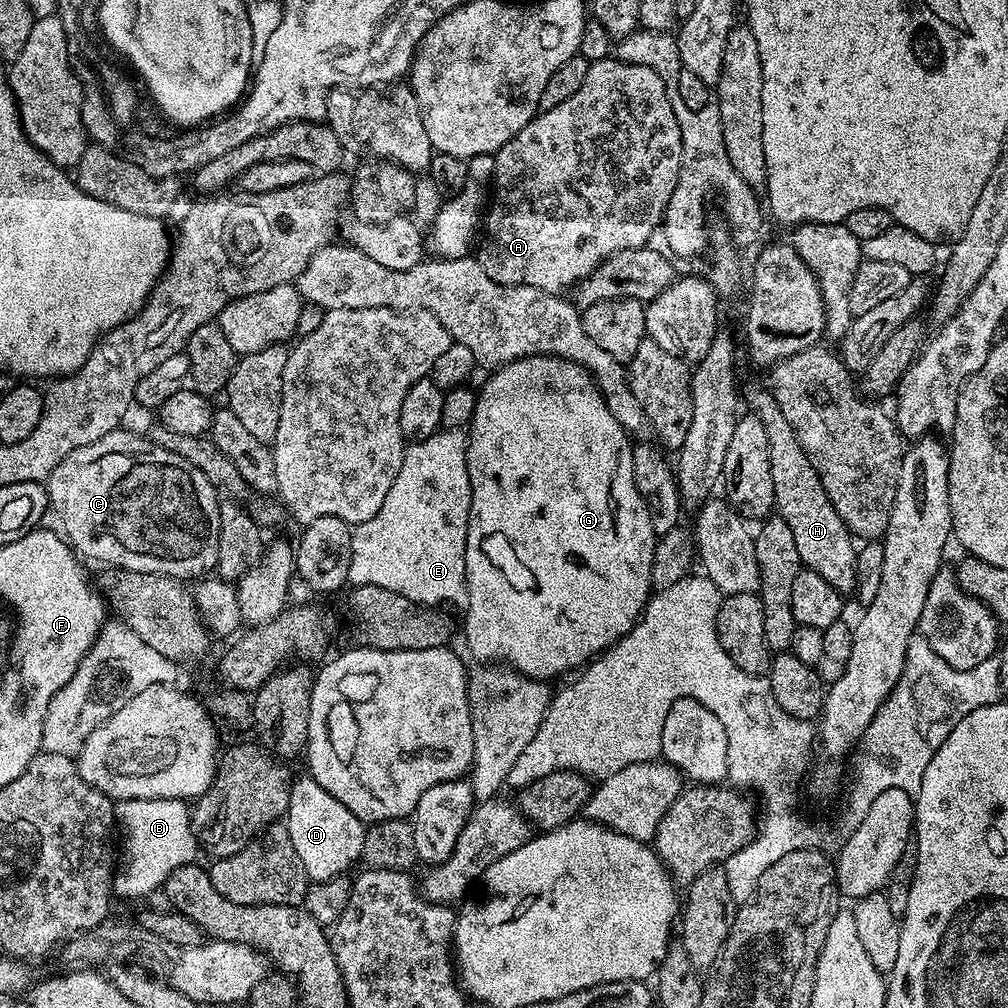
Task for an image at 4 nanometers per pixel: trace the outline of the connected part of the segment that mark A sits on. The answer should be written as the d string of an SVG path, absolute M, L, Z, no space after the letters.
M607 58L594 61L588 65L586 82L582 87L566 98L562 106L554 106L554 110L540 112L506 146L502 146L494 153L496 165L490 181L491 187L496 187L496 197L491 197L490 207L486 212L486 228L488 224L488 245L478 253L478 259L482 270L494 278L499 284L525 284L534 286L540 290L563 293L563 288L575 289L581 280L590 275L597 266L608 256L616 252L630 250L631 248L643 248L649 243L652 235L657 235L658 229L664 223L664 211L670 202L670 194L674 194L674 186L680 177L682 166L682 130L678 126L678 116L674 114L674 106L670 106L670 98L666 94L666 86L654 70L650 70L641 64L627 64L615 58Z

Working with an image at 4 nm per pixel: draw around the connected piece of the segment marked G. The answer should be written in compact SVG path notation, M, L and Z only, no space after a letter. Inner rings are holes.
M528 356L520 360L510 361L502 368L495 369L492 376L484 385L479 385L476 393L476 405L472 420L468 423L466 435L468 437L468 453L466 454L466 466L470 474L470 514L468 515L468 533L466 534L466 582L468 583L468 599L466 609L468 613L464 616L464 636L468 639L468 648L476 662L503 662L507 667L515 668L523 676L541 682L551 681L551 676L560 676L571 668L580 670L585 667L593 658L601 655L605 650L612 647L626 635L637 620L640 619L645 604L650 599L652 587L652 563L654 562L654 550L658 539L654 526L650 526L650 510L646 510L646 502L642 494L638 494L638 486L634 486L634 462L632 461L632 444L629 433L624 431L617 418L614 418L604 397L597 388L596 381L588 371L585 371L579 364L569 360L561 359L558 356Z

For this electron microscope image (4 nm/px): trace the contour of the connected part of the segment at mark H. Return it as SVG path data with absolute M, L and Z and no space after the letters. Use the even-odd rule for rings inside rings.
M748 384L745 388L743 385L742 400L743 403L744 400L748 403L747 411L757 416L766 426L766 442L770 446L770 478L774 478L774 498L776 499L774 508L794 534L794 546L798 546L801 565L822 574L822 578L826 578L826 582L830 582L830 586L834 586L842 594L851 593L856 587L857 545L854 543L852 533L844 524L844 519L840 517L838 510L834 510L810 458L806 458L806 450L802 450L802 442L798 442L794 426L786 422L778 402L765 385L764 388L760 384Z

